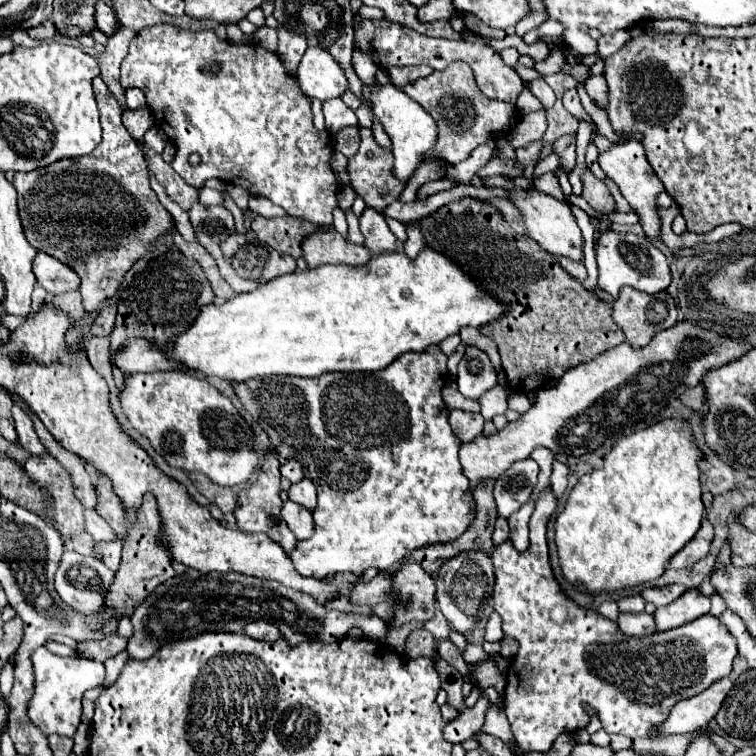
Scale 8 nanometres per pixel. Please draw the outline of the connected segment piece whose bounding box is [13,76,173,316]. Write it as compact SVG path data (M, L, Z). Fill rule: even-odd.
M99 76L93 80L93 84L97 88L95 92L103 126L103 142L97 146L97 150L75 160L59 160L53 166L45 166L41 170L15 174L13 180L13 186L19 194L19 216L29 244L77 270L81 276L81 296L87 316L95 316L101 308L101 302L115 296L125 272L137 262L137 258L141 258L141 254L151 250L153 242L163 232L169 232L173 226L171 214L161 206L155 192L151 190L149 170L145 166L143 154L121 122L123 112L117 100L113 94L109 94L109 88Z

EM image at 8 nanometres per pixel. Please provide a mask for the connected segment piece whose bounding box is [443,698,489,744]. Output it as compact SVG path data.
M481 698L473 706L473 710L465 710L465 714L461 714L453 722L449 722L443 730L445 740L451 742L451 744L459 744L459 742L471 738L475 732L479 732L481 724L483 724L483 718L485 718L487 706L489 706L489 700Z

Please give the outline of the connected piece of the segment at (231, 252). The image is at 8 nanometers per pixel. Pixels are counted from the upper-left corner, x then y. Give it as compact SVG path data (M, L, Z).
M233 232L223 244L221 244L221 250L225 256L235 256L235 252L245 244L245 236L239 234L239 232Z

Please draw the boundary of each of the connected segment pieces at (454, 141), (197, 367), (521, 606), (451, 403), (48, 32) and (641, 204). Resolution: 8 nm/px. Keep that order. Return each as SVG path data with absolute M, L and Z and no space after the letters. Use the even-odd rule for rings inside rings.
M453 62L453 66L433 72L425 78L419 78L403 88L413 100L417 100L437 122L439 140L437 146L429 152L427 160L445 160L449 164L465 160L471 150L483 142L489 142L499 132L507 132L517 124L517 108L509 102L489 100L481 94L475 84L473 70L467 62Z
M425 246L417 254L415 260L409 260L403 250L395 250L395 252L385 252L385 254L373 254L365 266L325 264L321 268L313 268L313 270L305 270L305 272L293 272L293 274L273 278L271 282L259 286L257 290L247 292L247 294L239 294L239 296L227 300L225 304L203 306L201 314L197 316L193 326L189 326L183 334L179 334L175 338L175 342L169 346L167 356L175 358L177 362L181 362L183 366L187 366L193 372L201 372L205 376L217 376L217 378L225 378L225 380L237 380L237 382L243 382L249 378L275 376L275 374L277 376L307 376L307 378L311 378L311 376L321 376L323 372L355 372L355 370L375 372L375 370L383 370L385 366L389 366L403 352L425 352L429 346L441 344L447 336L459 334L459 330L463 326L481 328L481 326L501 318L501 314L505 314L505 306L501 306L501 302L497 302L497 298L491 298L491 294L485 294L485 290L481 286L477 286L477 282L473 282L473 278L469 278L469 274L465 274L457 266L457 262L449 262L449 258L445 258L445 254L437 254L437 250L429 250Z
M539 480L535 492L531 494L529 504L521 506L517 514L511 514L507 518L513 542L505 540L491 554L493 568L495 568L495 586L491 594L495 612L491 613L487 621L485 640L498 642L497 639L504 637L504 635L499 635L503 628L503 634L519 642L519 652L509 664L507 688L505 688L505 714L515 734L515 744L521 752L547 752L551 744L557 740L557 736L565 732L577 732L589 724L589 714L585 706L593 708L593 712L597 714L597 718L601 720L603 728L609 734L623 734L623 736L629 736L631 740L657 734L655 728L669 716L669 712L679 700L695 696L703 692L705 688L709 688L719 678L725 678L731 674L731 664L733 664L733 658L737 656L737 642L733 634L727 630L727 626L711 614L705 614L673 630L653 632L649 638L625 638L617 622L611 622L619 614L617 604L613 600L603 602L599 606L601 612L597 612L597 610L581 608L571 598L567 598L549 562L547 522L553 510L557 508L557 496L547 484L549 482Z
M455 380L447 382L447 386L443 388L443 398L445 398L445 404L447 404L448 410L459 409L469 410L469 412L479 412L479 402L465 398L465 396L457 390Z
M45 20L45 22L41 22L39 26L29 28L27 32L29 32L29 36L35 38L35 40L49 42L49 40L55 38L55 34L57 34L57 26L53 26L53 20Z
M621 142L621 144L615 144L611 146L607 152L603 152L599 156L599 164L601 168L607 172L607 176L611 180L615 180L623 192L623 196L631 202L631 206L635 208L635 212L639 214L641 218L641 224L645 228L645 234L647 236L659 236L661 230L659 230L659 214L657 214L657 204L655 204L655 198L665 190L661 180L655 176L651 164L647 162L647 156L645 156L645 150L639 142Z

